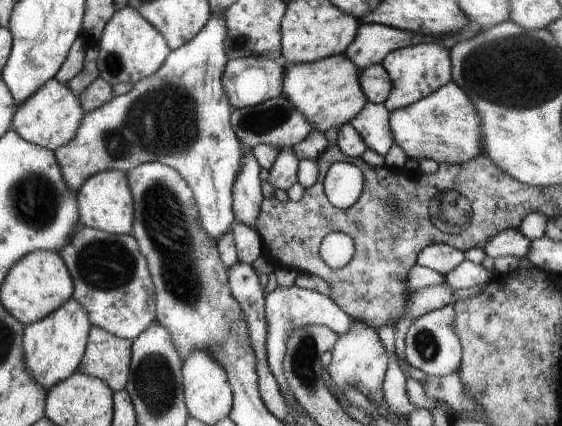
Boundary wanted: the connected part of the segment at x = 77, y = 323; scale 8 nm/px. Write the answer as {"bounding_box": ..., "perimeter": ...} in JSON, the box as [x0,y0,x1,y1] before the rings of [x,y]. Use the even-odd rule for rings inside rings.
{"bounding_box":[22,298,91,391],"perimeter":[[[74,298],[64,302],[58,310],[46,315],[46,318],[25,326],[22,344],[26,368],[44,390],[49,391],[54,384],[78,371],[91,328],[86,310]]]}

